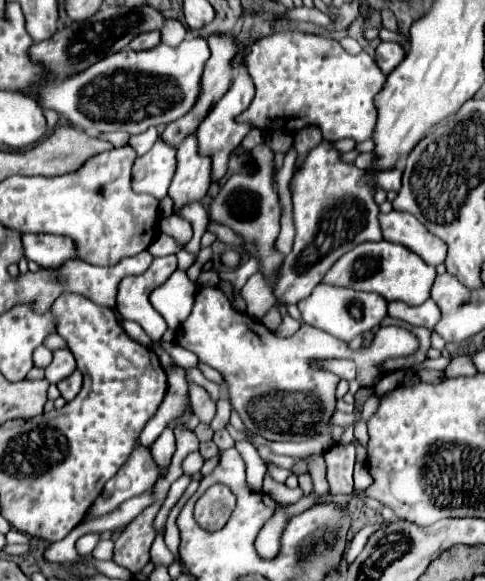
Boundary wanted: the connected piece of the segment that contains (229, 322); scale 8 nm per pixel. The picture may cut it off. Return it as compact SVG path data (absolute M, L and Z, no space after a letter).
M201 288L197 292L193 312L189 318L181 324L177 330L177 344L197 354L199 360L209 364L211 368L219 370L223 374L223 380L229 390L229 402L233 410L241 416L245 428L253 434L263 436L265 440L305 440L315 434L321 434L329 428L329 418L335 410L337 403L336 388L340 381L338 376L331 372L317 372L309 366L311 358L349 358L356 362L359 379L362 379L363 386L376 384L382 377L380 365L387 358L401 358L411 356L417 352L417 336L413 332L401 328L401 326L387 326L379 328L375 332L373 344L361 352L361 350L349 350L345 342L333 338L315 327L302 324L298 332L293 336L282 338L270 331L262 322L256 321L247 316L245 312L237 312L233 306L229 306L229 300L219 288Z

